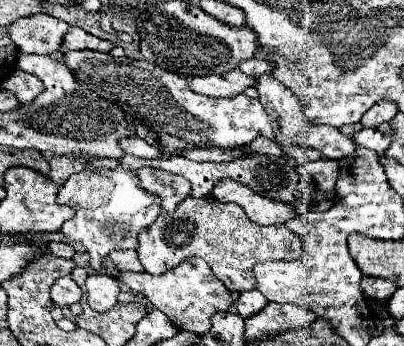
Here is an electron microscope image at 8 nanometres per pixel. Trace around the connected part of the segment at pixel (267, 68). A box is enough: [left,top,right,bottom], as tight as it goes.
[239,58,271,78]

